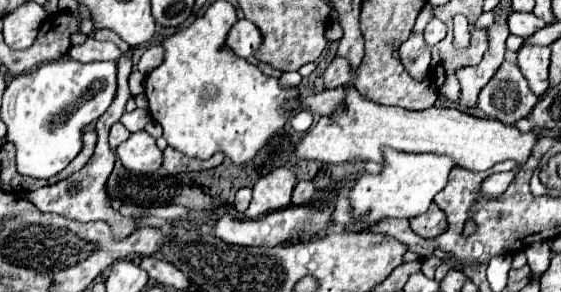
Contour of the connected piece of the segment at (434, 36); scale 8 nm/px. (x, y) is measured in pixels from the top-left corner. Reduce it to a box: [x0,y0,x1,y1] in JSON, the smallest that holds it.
[424,18,446,46]

